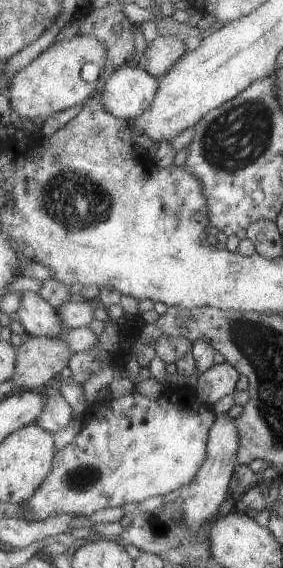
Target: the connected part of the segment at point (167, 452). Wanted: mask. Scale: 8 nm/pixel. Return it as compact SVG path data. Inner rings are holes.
M181 385L179 387L168 387L164 392L155 400L149 400L139 393L131 392L125 397L112 398L107 397L100 402L95 402L93 405L89 405L85 411L84 418L82 419L81 430L72 439L72 442L68 443L62 450L59 450L54 457L53 469L45 483L35 492L35 495L28 500L25 504L31 509L29 515L25 516L24 511L18 516L19 518L25 518L26 520L41 521L55 513L59 514L72 514L90 516L102 509L117 508L127 503L143 501L147 497L155 497L155 495L167 495L175 489L183 491L198 475L199 470L206 463L207 452L209 449L210 441L210 429L214 427L214 423L217 420L217 414L213 412L212 404L206 404L205 402L199 402L196 395L197 389L191 385Z

